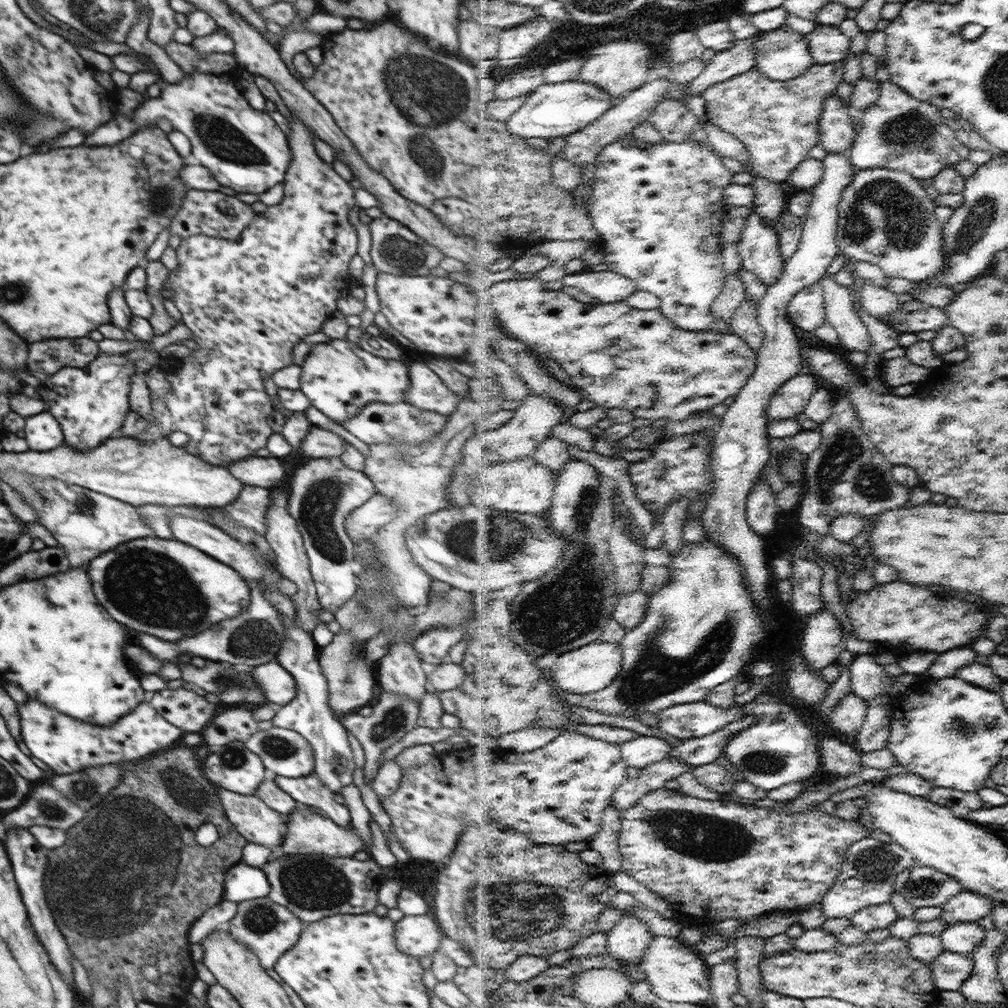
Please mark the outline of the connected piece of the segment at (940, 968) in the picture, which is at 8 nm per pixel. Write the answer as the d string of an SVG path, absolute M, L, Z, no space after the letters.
M943 949L940 955L932 959L929 969L936 987L956 991L970 978L973 963L971 956L966 953L954 953Z

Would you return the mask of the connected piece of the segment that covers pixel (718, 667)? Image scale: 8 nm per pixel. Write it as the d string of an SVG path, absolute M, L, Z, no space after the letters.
M708 533L708 540L704 541L704 543L689 541L686 543L684 550L673 557L671 564L673 566L673 574L671 575L672 581L662 588L662 590L659 590L658 593L651 596L650 609L648 609L646 619L644 619L644 622L642 622L640 626L629 631L622 642L625 665L619 678L615 680L611 687L598 692L598 694L590 694L590 696L578 696L576 693L570 694L570 702L572 702L572 704L584 704L584 706L588 706L588 708L596 708L598 712L613 716L620 715L639 718L637 714L640 713L640 711L647 711L648 713L659 715L664 710L672 706L677 706L677 704L688 704L706 700L708 695L712 694L712 691L714 691L716 687L720 687L720 684L731 682L732 679L736 679L736 676L740 676L742 668L746 668L748 663L752 661L752 654L748 654L748 652L754 652L756 646L764 642L764 638L766 638L766 619L762 619L762 607L760 607L758 601L756 601L758 597L754 597L754 591L752 591L750 585L746 583L747 574L745 574L743 562L741 562L732 551L728 551L724 545L720 545L720 541L718 541L716 537L712 537L710 533Z

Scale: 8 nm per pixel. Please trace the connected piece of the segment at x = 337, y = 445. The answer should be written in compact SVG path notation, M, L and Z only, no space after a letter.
M312 426L310 433L301 441L301 454L304 458L320 459L340 457L345 452L345 441L336 434Z

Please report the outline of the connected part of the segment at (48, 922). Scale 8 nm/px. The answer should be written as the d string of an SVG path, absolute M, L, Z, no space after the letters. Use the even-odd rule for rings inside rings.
M14 828L10 832L6 832L4 838L4 848L8 858L10 858L11 866L14 868L14 878L18 885L23 904L27 909L27 914L32 923L33 930L37 933L40 943L46 948L46 952L50 955L50 961L56 966L57 972L62 979L76 990L76 983L72 973L72 959L74 958L67 940L60 933L56 925L53 913L47 904L46 893L44 892L44 868L48 864L48 857L44 847L34 838L32 833L22 828Z

